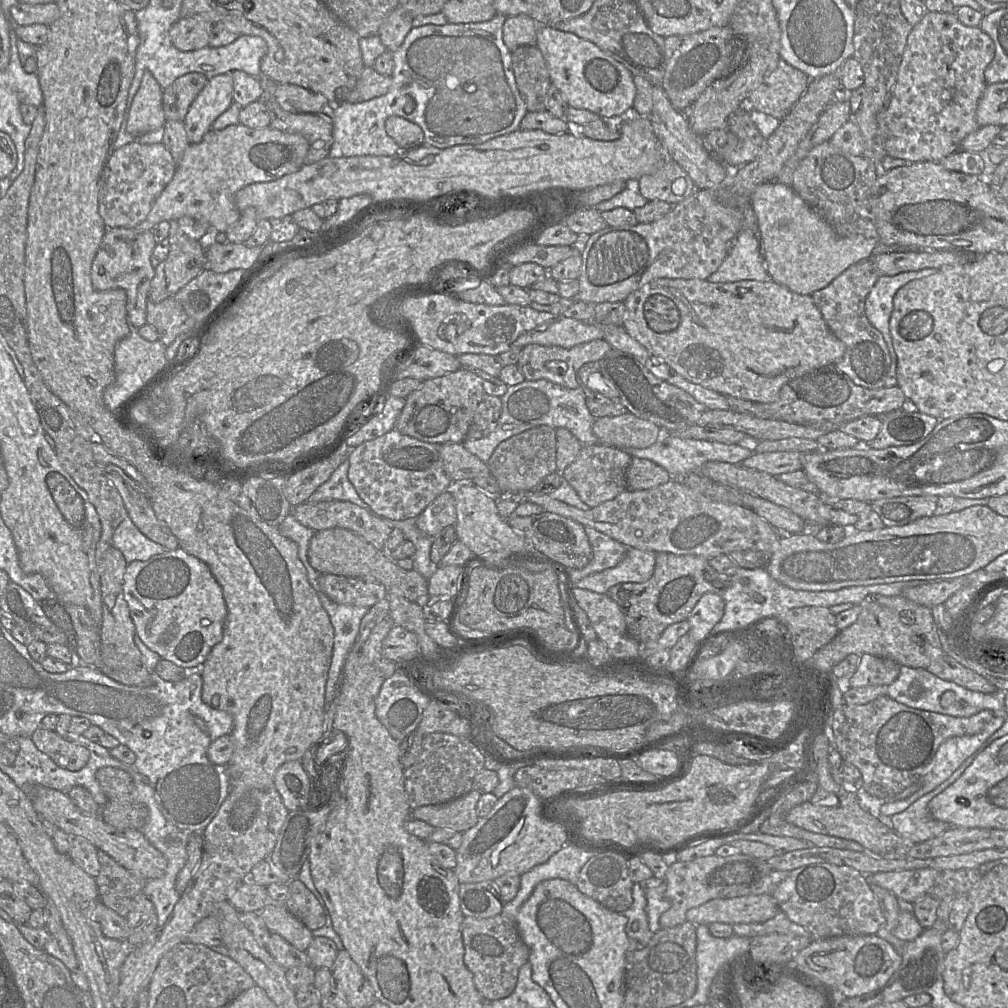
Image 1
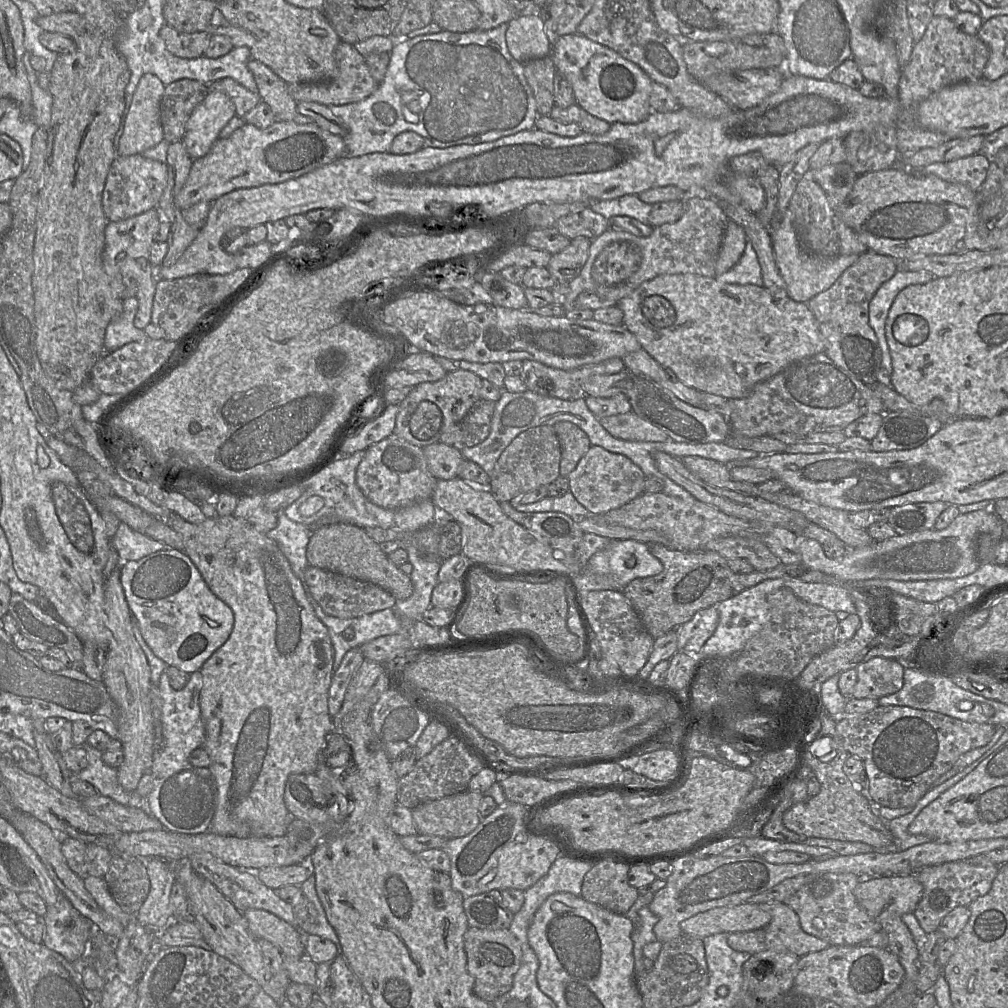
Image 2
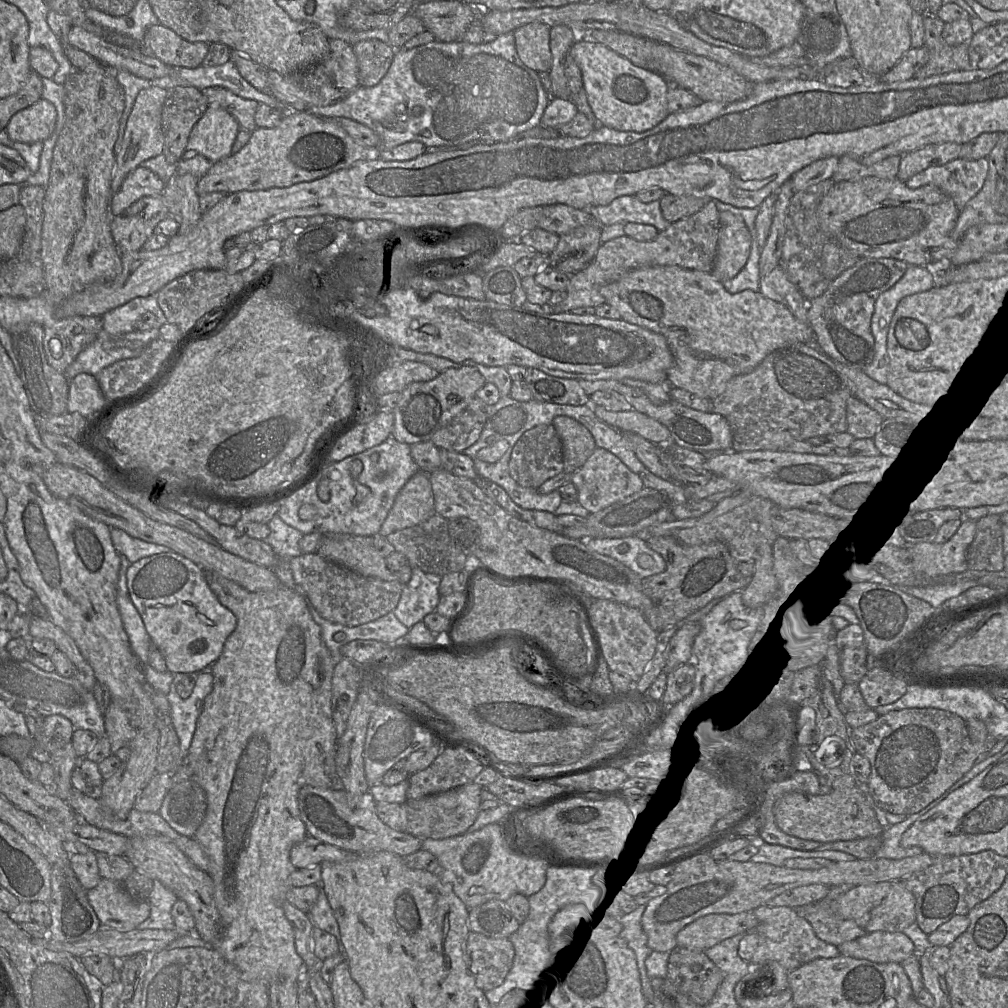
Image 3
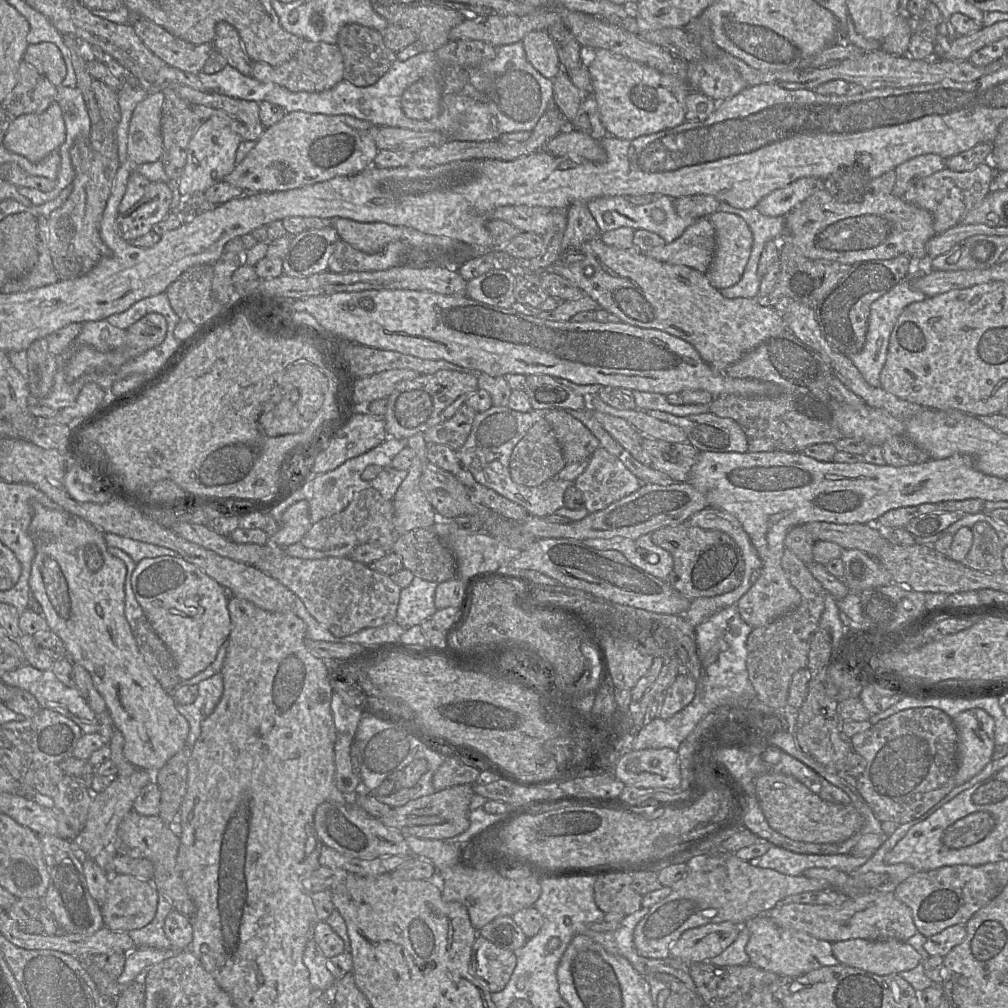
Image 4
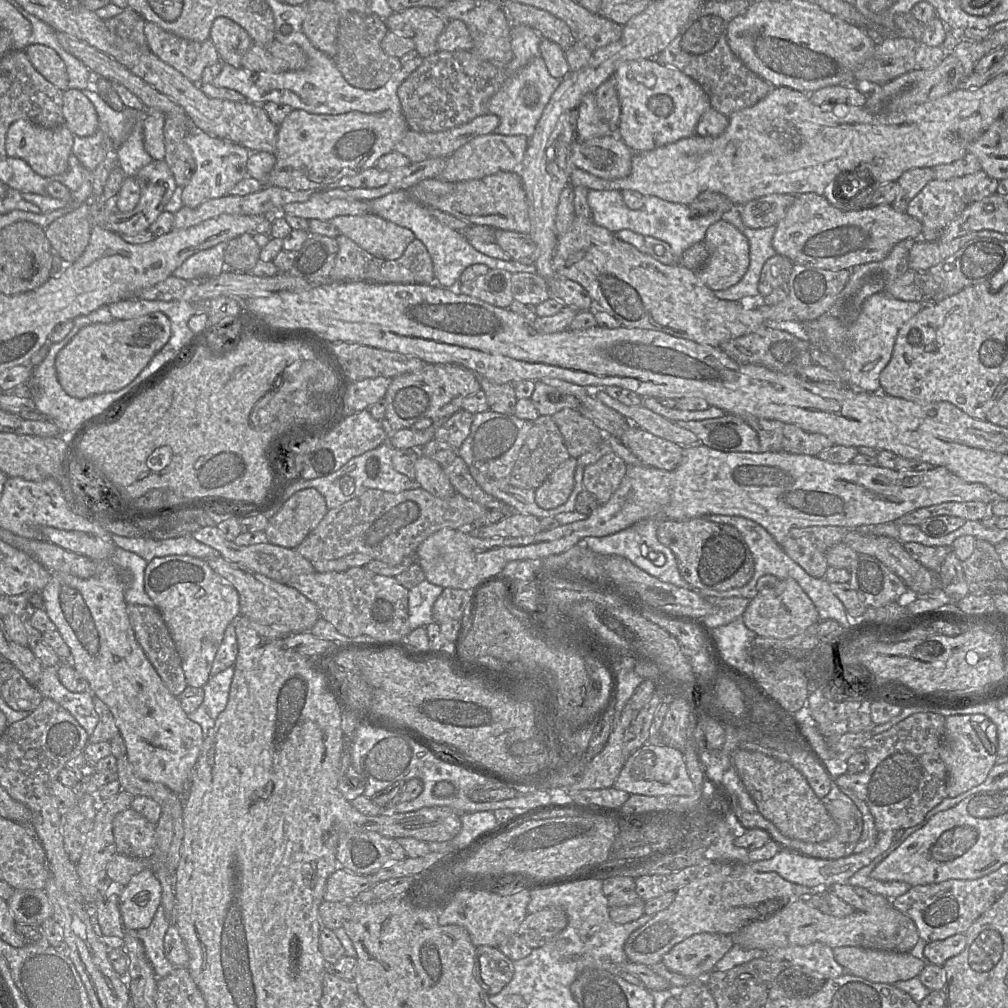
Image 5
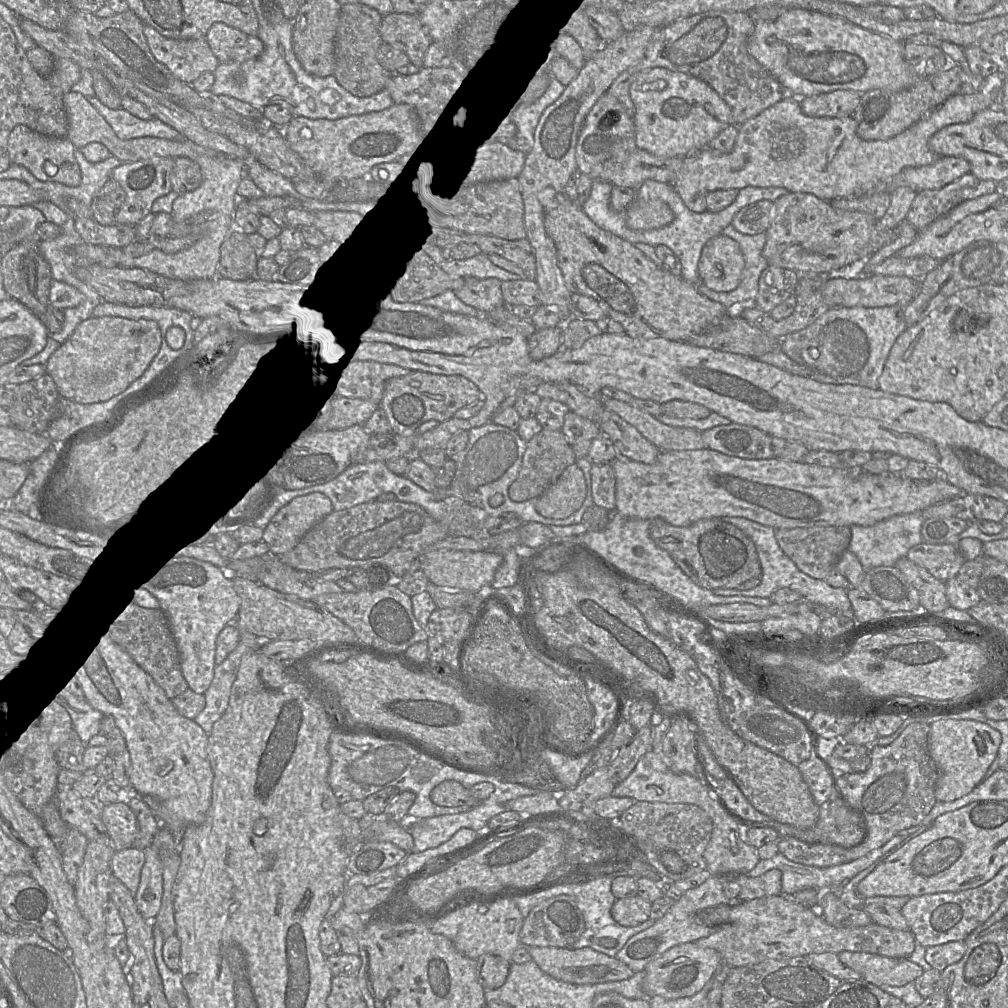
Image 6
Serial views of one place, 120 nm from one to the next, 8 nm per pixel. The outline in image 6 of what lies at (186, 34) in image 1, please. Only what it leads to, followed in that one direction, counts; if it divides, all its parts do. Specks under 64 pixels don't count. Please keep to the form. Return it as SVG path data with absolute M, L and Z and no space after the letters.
M144 25L143 32L154 58L186 84L191 85L202 73L214 72L220 64L206 36L198 39L171 39L149 25Z

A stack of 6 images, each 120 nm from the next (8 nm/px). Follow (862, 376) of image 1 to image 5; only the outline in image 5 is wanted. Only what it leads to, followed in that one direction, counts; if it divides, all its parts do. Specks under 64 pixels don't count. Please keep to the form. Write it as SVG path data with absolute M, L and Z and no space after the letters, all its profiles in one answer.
M905 239L897 243L889 254L880 261L869 262L850 269L850 275L844 289L826 314L837 318L843 324L853 323L861 312L864 301L876 294L883 292L886 286L893 280L909 270L908 257L916 240Z

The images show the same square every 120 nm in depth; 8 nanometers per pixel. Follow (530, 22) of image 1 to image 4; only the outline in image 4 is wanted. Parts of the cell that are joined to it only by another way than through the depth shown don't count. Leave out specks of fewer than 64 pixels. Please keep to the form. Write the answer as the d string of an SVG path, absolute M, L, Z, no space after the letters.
M532 31L521 42L527 60L545 78L553 79L562 69L554 41L547 31Z

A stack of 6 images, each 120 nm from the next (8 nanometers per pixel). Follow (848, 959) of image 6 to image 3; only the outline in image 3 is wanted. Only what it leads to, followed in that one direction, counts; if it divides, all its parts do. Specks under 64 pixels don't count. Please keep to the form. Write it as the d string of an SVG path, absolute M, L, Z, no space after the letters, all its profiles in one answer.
M903 932L866 933L838 946L839 954L874 963L901 964L915 952L912 941Z

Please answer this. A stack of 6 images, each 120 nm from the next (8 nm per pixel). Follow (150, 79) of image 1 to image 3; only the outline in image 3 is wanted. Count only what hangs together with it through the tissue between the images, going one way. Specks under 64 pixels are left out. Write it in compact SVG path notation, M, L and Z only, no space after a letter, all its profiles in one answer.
M160 87L142 89L135 99L128 117L122 146L116 154L115 168L112 174L111 192L116 193L126 176L140 164L163 153L164 137L161 127L162 108L166 98L166 90Z

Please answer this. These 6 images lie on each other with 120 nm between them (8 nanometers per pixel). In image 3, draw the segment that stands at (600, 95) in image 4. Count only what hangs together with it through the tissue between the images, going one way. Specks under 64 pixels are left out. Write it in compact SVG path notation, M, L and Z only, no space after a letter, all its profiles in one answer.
M587 36L574 42L568 54L581 70L588 104L600 125L618 131L645 132L670 114L667 92L671 84L663 76L633 65L628 59Z

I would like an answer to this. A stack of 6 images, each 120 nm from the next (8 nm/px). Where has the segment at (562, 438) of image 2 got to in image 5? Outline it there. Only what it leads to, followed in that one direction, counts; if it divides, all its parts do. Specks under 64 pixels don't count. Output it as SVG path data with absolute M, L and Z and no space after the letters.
M562 409L551 416L561 432L571 458L578 459L594 449L606 437L578 410Z

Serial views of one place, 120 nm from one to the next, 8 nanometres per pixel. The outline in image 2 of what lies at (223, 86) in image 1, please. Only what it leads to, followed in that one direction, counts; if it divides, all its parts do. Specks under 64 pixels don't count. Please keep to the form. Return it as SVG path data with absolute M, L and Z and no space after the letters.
M209 88L209 93L192 111L185 125L183 143L188 155L193 159L205 156L219 138L223 127L236 115L235 106L223 92Z

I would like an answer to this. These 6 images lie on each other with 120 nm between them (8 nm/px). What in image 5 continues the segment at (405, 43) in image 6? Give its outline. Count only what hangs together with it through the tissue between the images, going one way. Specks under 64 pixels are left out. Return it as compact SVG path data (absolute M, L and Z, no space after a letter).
M412 7L394 12L385 20L389 31L414 41L418 56L423 59L438 51L437 39L447 23L439 9L430 7Z

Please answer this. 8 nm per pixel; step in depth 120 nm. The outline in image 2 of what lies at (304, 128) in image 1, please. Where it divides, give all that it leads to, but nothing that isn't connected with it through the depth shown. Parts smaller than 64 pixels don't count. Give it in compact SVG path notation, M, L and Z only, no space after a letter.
M250 59L247 67L254 77L261 101L269 105L275 122L293 121L297 124L315 123L312 118L298 112L298 102L289 93L288 84L268 66L258 60Z

